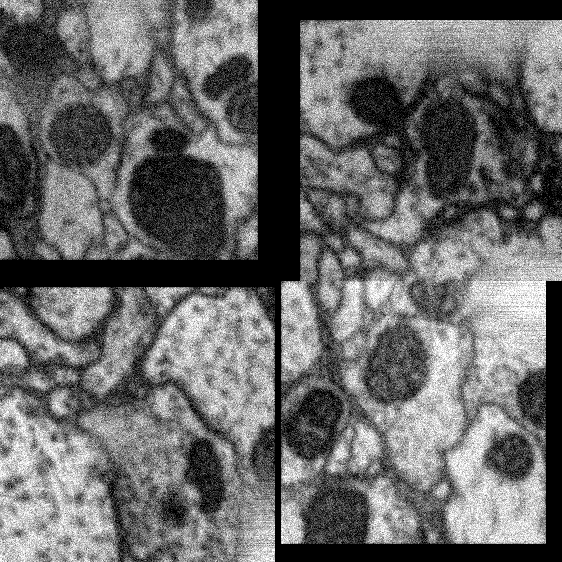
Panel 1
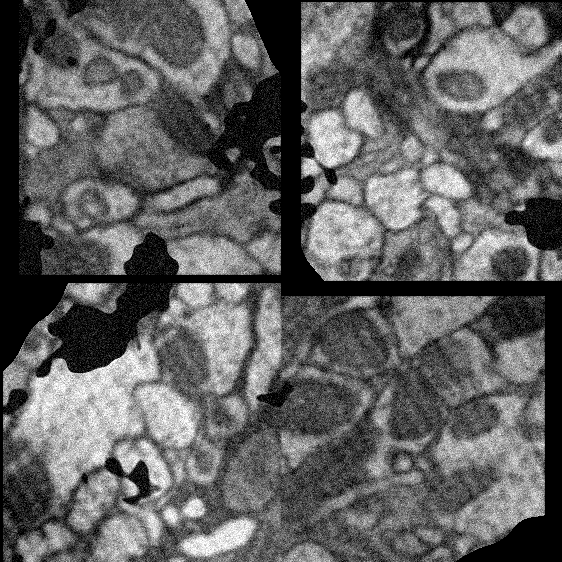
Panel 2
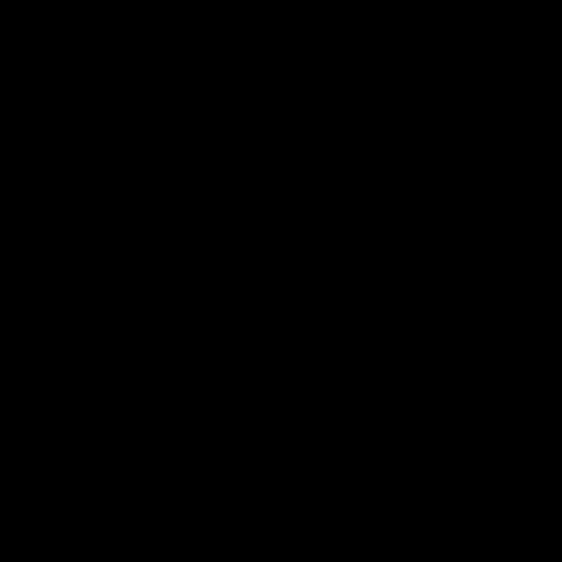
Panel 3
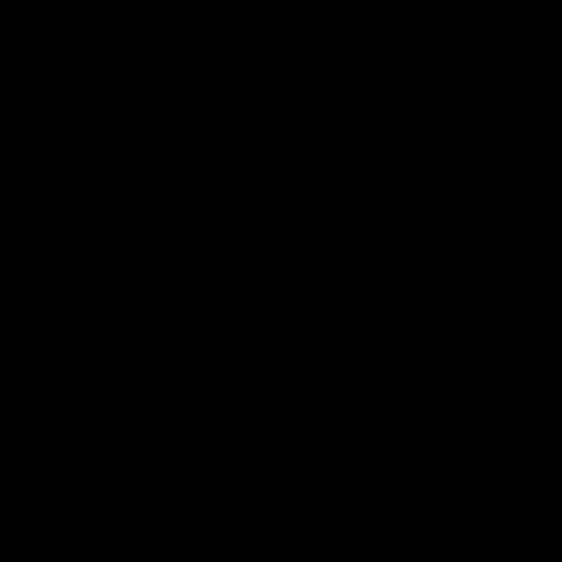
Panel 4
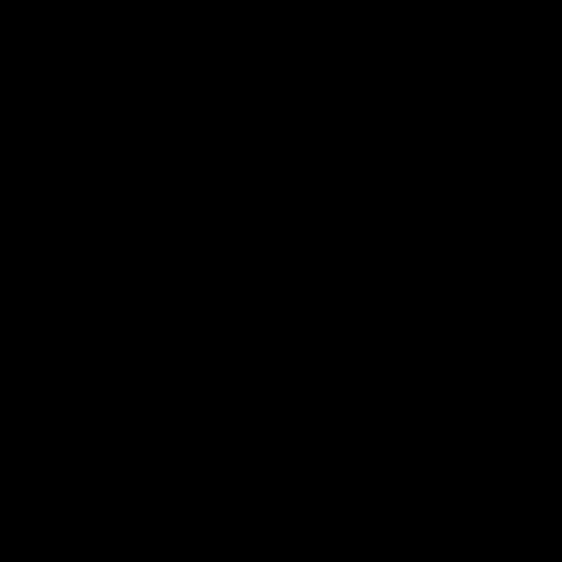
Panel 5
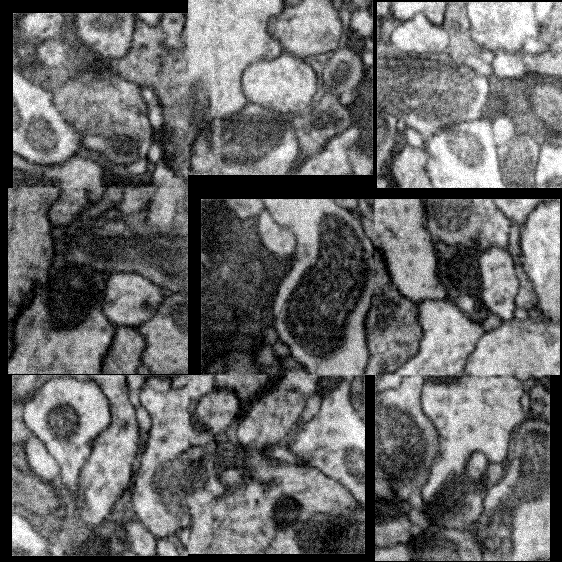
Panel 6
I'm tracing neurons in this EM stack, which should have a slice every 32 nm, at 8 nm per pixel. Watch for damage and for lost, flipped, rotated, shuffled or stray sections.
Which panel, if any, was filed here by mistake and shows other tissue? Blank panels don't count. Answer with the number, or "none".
1

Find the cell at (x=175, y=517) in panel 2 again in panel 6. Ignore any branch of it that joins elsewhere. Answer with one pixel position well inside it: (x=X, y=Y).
(x=363, y=21)

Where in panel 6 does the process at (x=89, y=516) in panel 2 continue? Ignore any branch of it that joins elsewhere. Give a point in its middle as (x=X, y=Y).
(x=121, y=363)

